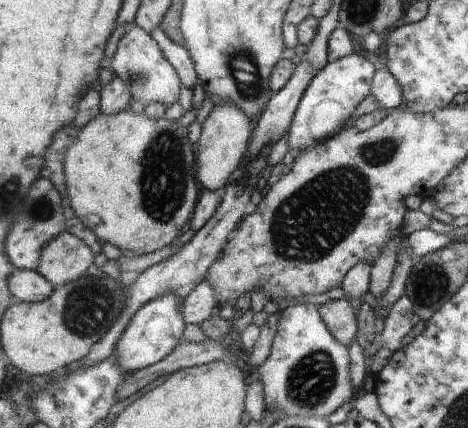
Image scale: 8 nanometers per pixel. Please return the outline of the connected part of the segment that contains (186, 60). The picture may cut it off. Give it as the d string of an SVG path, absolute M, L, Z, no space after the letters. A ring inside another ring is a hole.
M163 27L157 28L152 34L155 40L159 42L165 56L171 61L171 64L177 69L182 78L182 84L190 90L194 90L197 81L200 80L195 61L192 54L188 52L188 47L177 44L169 38L169 35L163 30Z

